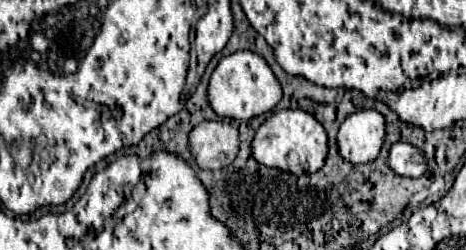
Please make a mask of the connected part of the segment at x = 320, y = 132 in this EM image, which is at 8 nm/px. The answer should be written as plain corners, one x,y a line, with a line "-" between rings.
283,109
273,113
255,133
253,139
253,155
259,163
283,171
291,171
295,175
315,173
323,167
327,157
327,133
325,127
307,111
301,109

